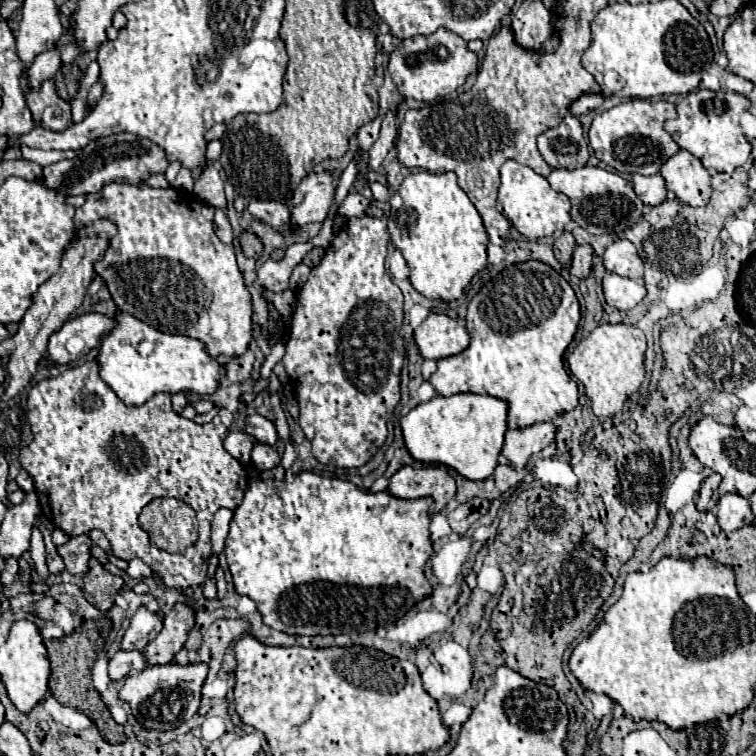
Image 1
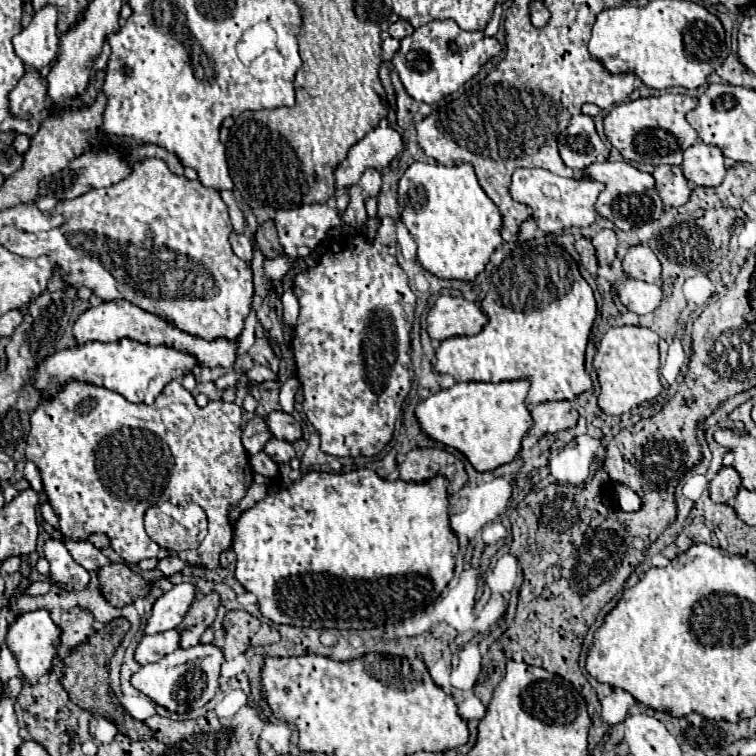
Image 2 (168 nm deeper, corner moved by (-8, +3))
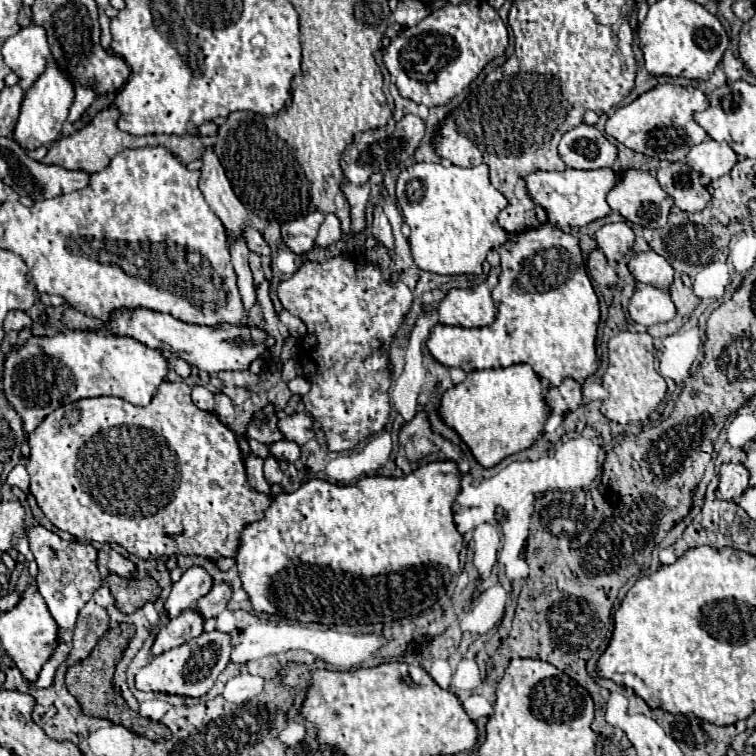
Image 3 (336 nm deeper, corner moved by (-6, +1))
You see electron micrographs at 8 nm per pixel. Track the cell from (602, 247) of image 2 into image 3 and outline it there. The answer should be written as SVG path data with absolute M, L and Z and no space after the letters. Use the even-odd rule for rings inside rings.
M610 223L610 225L600 227L594 239L598 243L598 249L606 255L606 259L610 263L616 263L632 247L634 231L626 223Z

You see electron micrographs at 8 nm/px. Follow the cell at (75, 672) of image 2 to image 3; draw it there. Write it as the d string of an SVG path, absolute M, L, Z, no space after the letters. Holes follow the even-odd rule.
M120 623L114 629L108 629L102 639L98 641L98 645L94 647L94 651L90 653L88 659L72 665L66 673L66 687L68 691L76 697L76 701L82 707L82 713L90 715L90 717L102 717L108 719L116 725L124 725L126 729L134 731L140 737L146 737L150 741L162 742L170 739L170 729L162 723L152 723L150 719L144 719L138 713L128 709L126 701L114 691L112 685L112 675L114 675L114 665L118 663L118 659L122 657L128 641L134 635L134 627L130 623Z

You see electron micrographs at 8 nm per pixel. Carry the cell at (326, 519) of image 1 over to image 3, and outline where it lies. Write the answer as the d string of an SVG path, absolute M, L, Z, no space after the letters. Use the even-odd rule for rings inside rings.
M434 461L398 479L382 477L382 475L368 475L356 481L354 485L340 485L340 483L330 483L324 479L310 479L304 485L300 485L300 489L296 489L294 493L278 493L276 497L272 497L270 507L264 511L264 517L242 529L240 547L236 553L236 567L240 573L240 581L254 605L254 611L280 615L280 617L286 617L290 621L300 621L300 623L376 625L376 623L392 623L392 621L412 617L430 609L438 601L438 595L446 591L452 577L460 573L458 553L464 545L464 539L452 521L452 505L456 501L458 491L460 491L458 467L452 461Z

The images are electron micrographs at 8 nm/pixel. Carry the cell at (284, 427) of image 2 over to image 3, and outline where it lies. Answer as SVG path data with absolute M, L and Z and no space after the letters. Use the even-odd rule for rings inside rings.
M294 413L294 415L282 417L282 419L278 421L278 429L282 431L282 435L284 435L288 441L294 441L294 443L298 443L298 445L308 443L308 441L314 437L312 417L306 415L306 413Z

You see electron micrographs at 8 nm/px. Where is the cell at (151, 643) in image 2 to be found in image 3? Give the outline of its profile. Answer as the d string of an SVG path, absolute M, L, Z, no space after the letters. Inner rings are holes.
M188 609L186 613L180 613L176 619L170 619L168 625L160 629L154 645L150 647L150 655L158 657L170 649L176 649L192 641L202 633L202 625L204 625L204 619L198 617L198 611Z

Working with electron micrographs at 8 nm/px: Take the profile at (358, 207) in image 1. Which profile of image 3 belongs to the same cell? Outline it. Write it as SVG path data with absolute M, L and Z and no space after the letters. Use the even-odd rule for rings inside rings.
M314 211L306 217L288 221L282 225L284 245L294 253L306 253L314 247L314 239L318 235L318 227L322 225L322 213Z

